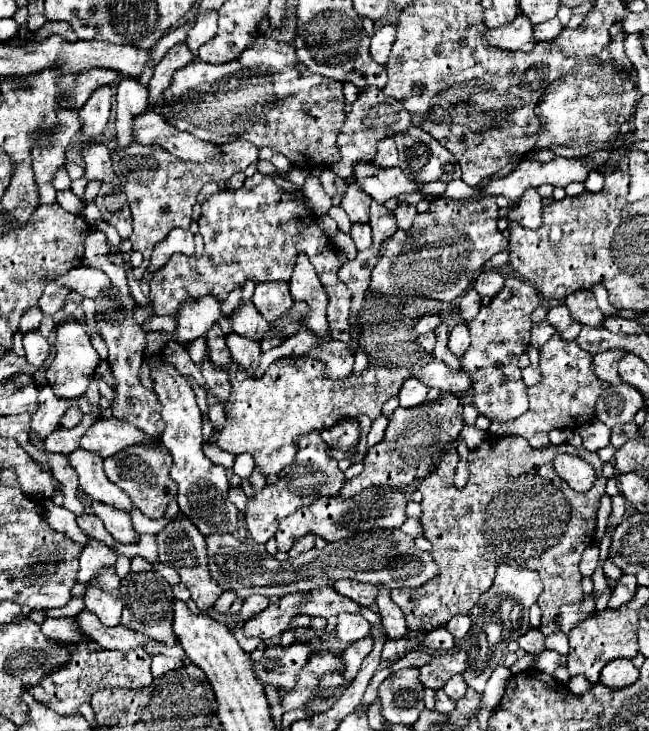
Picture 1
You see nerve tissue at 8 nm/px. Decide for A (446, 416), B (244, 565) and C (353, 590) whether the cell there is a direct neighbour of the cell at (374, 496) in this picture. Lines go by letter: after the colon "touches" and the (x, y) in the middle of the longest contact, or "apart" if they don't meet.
A: touches (369, 489)
B: touches (364, 530)
C: apart

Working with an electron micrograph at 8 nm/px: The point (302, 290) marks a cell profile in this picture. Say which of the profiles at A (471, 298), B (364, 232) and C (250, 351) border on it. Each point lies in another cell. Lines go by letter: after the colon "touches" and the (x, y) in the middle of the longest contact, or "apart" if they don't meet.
A: apart
B: apart
C: apart

